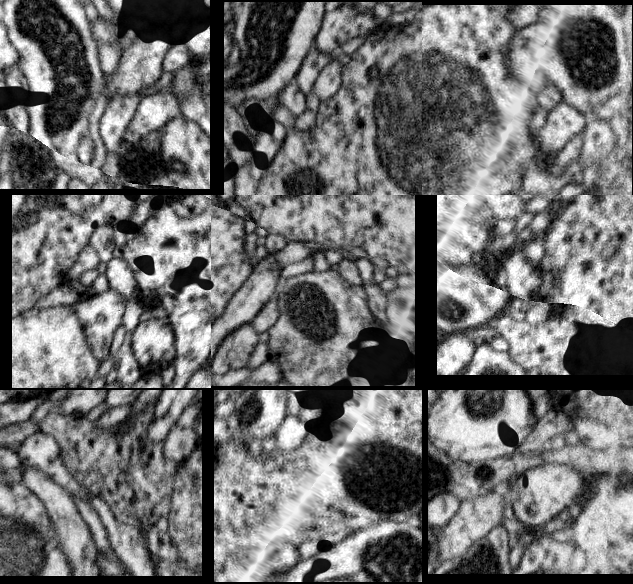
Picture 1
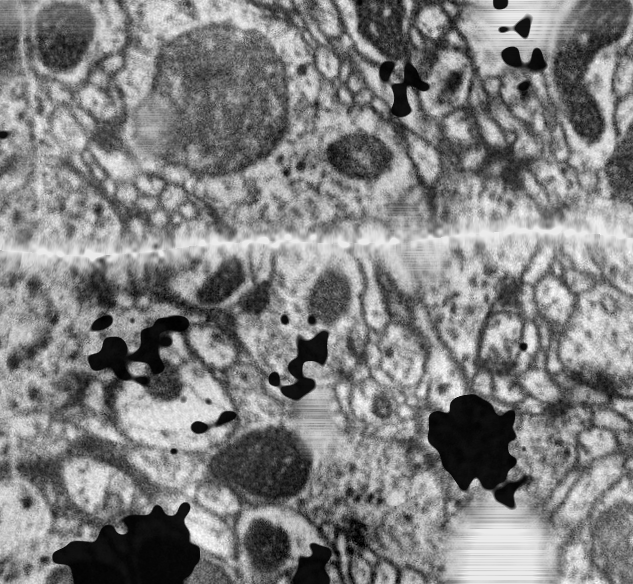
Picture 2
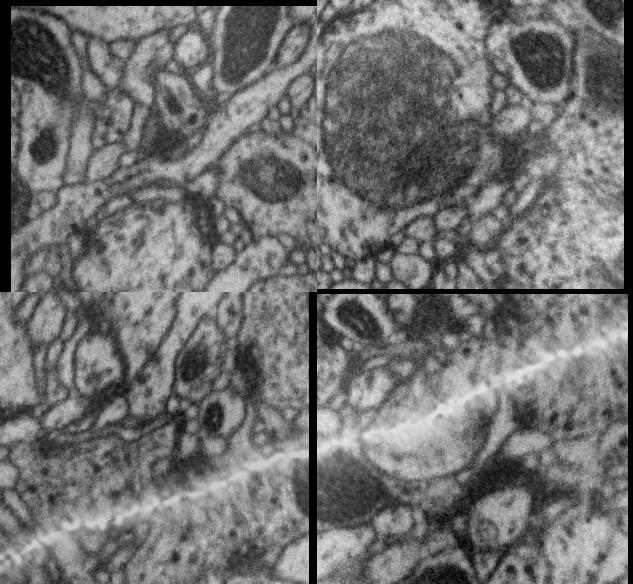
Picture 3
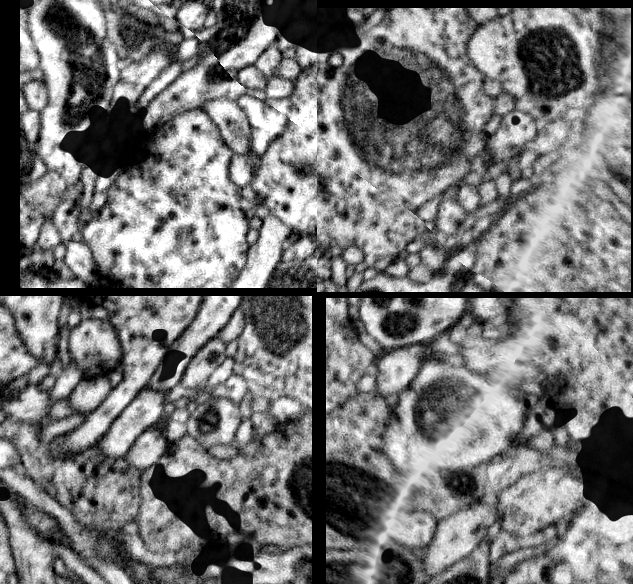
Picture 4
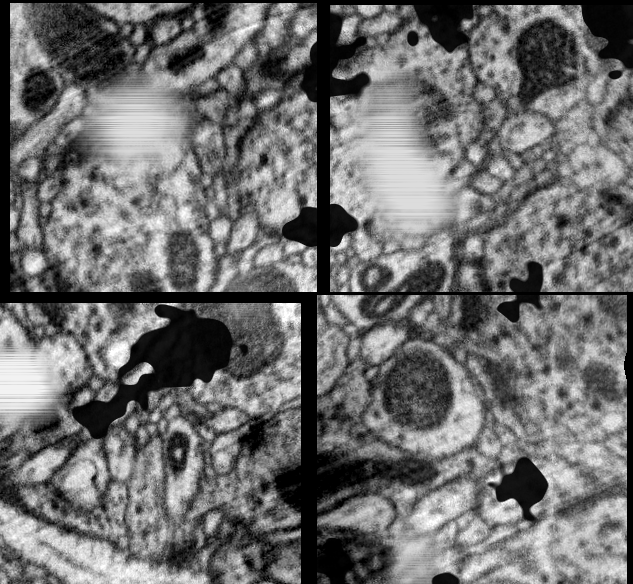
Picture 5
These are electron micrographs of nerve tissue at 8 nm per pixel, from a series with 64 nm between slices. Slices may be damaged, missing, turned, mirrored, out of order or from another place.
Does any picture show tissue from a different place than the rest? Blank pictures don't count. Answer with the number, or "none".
none

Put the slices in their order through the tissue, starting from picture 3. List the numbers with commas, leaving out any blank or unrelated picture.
3, 2, 1, 4, 5

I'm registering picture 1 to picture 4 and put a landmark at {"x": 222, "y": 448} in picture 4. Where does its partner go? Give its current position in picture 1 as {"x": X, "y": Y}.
{"x": 264, "y": 452}

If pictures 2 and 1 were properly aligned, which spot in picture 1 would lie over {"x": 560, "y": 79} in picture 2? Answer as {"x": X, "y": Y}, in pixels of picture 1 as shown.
{"x": 80, "y": 81}

